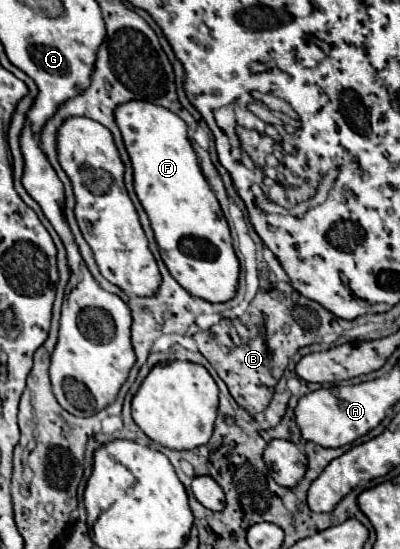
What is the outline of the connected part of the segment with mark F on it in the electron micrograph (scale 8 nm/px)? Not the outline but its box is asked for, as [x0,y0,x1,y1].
[114,101,240,303]

